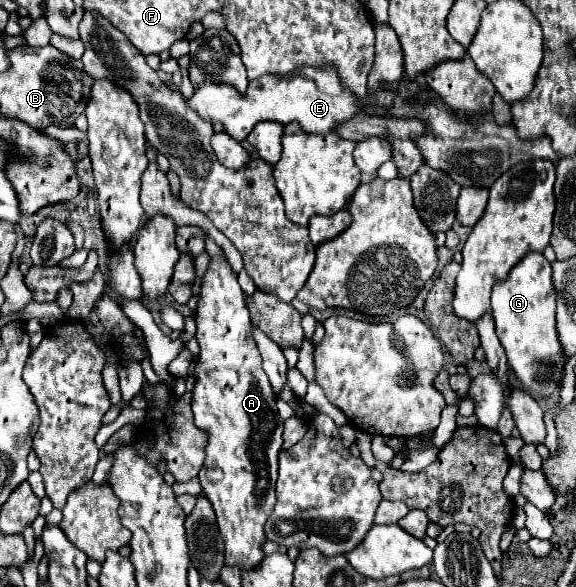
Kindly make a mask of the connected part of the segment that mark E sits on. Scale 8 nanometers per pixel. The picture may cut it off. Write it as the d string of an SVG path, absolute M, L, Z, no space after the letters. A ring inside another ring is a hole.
M300 67L288 75L262 75L250 81L244 95L240 95L232 85L202 83L194 89L188 105L210 123L224 123L228 135L236 141L244 141L260 121L276 121L282 125L296 121L308 133L330 133L336 123L348 121L354 117L354 113L360 111L354 95L340 85L334 71L334 67Z

